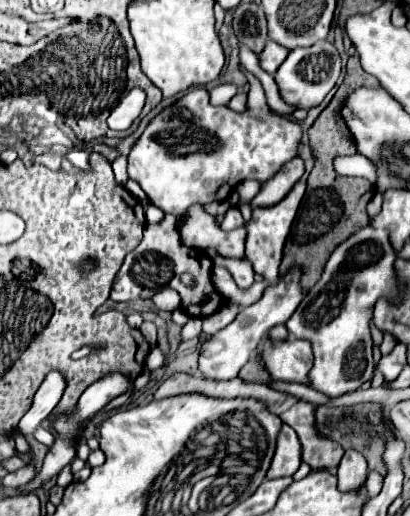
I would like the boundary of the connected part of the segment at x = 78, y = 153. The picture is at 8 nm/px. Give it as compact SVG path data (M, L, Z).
M69 149L64 155L64 158L68 159L74 166L82 170L91 170L89 164L89 152L87 151L81 149Z

